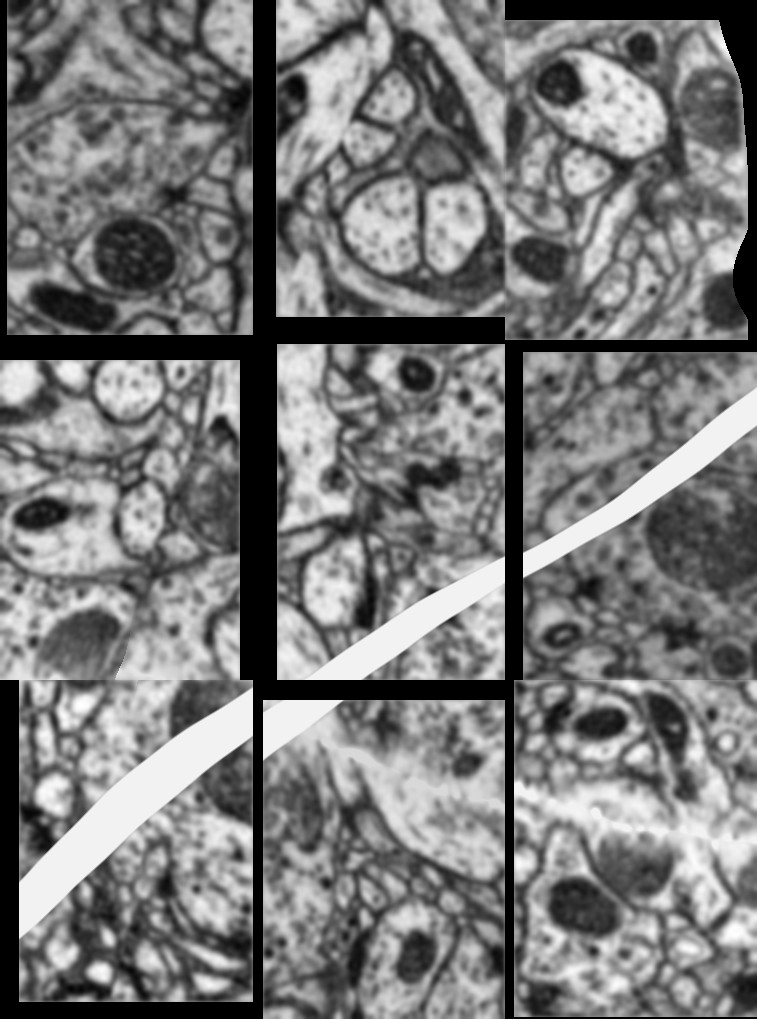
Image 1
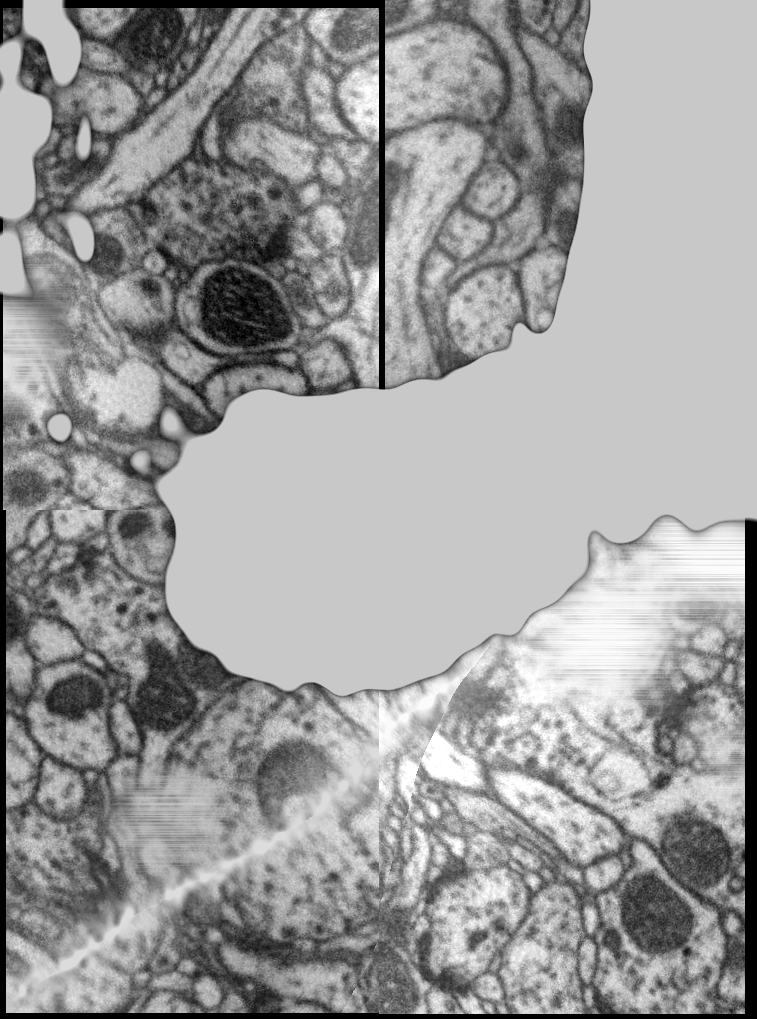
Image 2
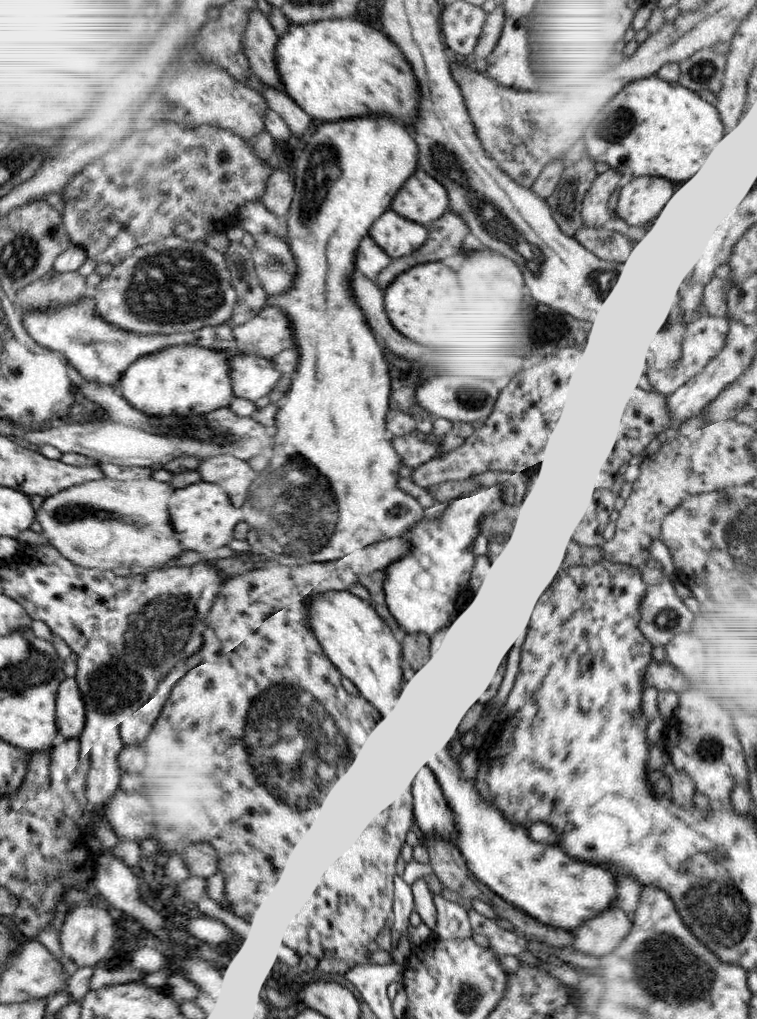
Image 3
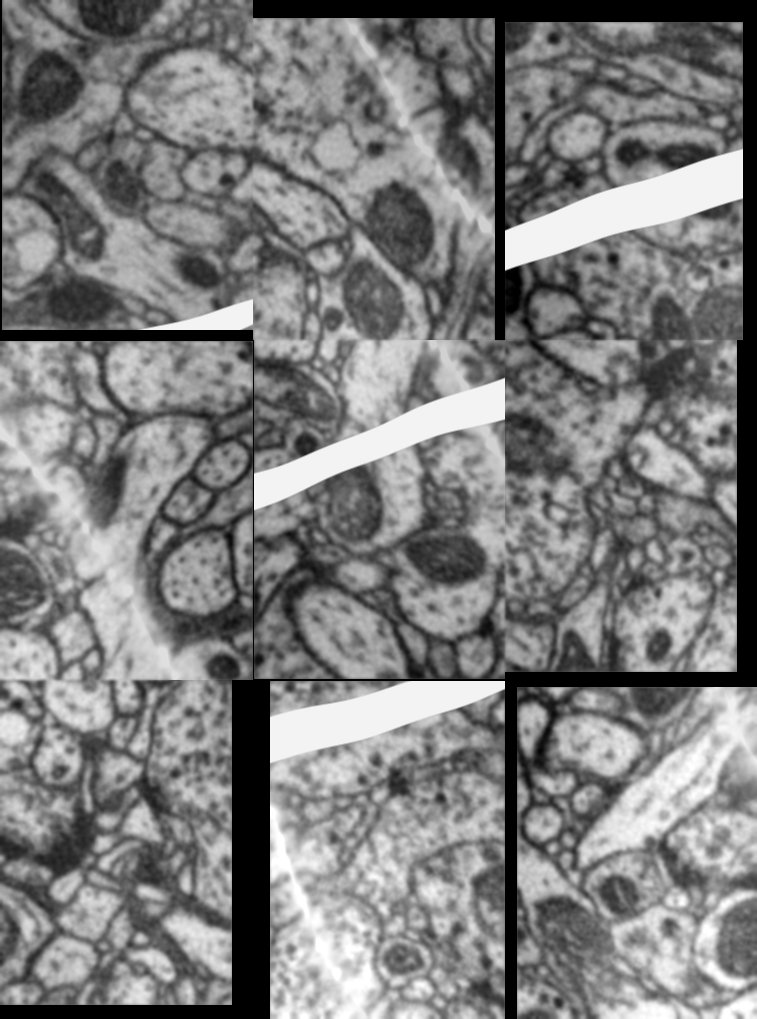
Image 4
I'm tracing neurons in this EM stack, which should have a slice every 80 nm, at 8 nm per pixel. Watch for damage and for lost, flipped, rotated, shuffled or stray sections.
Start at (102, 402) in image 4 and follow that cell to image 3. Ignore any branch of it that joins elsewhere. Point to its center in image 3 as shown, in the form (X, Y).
(260, 40)

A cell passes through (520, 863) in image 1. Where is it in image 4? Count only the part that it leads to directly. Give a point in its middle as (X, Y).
(328, 258)

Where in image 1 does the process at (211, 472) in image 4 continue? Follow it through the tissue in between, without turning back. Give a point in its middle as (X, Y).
(391, 101)

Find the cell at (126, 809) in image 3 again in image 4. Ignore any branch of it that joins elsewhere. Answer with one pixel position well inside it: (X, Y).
(139, 821)

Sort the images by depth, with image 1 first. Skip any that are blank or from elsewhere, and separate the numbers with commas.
1, 3, 2, 4

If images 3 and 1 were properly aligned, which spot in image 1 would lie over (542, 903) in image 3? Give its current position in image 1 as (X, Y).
(471, 866)

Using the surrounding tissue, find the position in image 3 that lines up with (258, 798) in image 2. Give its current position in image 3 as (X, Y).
(255, 754)

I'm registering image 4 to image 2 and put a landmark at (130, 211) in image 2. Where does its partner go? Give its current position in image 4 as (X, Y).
(647, 853)

